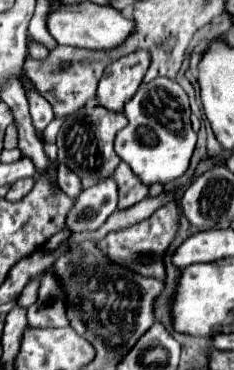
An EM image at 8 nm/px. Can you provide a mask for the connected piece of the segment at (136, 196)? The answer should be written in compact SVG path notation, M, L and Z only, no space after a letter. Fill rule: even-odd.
M126 163L118 165L114 181L118 185L118 209L128 209L148 195L148 187L142 187L138 179L134 179L134 173L130 171L130 167L126 167Z

